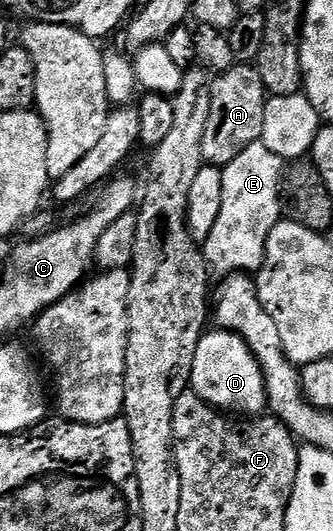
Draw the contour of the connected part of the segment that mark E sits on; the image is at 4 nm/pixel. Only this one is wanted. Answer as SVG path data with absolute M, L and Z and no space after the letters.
M261 142L248 146L235 158L231 164L223 169L223 180L226 183L223 196L220 218L216 220L216 226L212 226L210 236L204 241L204 252L211 265L218 264L222 274L230 274L235 271L237 264L243 264L246 268L261 269L266 262L266 247L268 236L278 221L284 216L284 162L268 146Z

